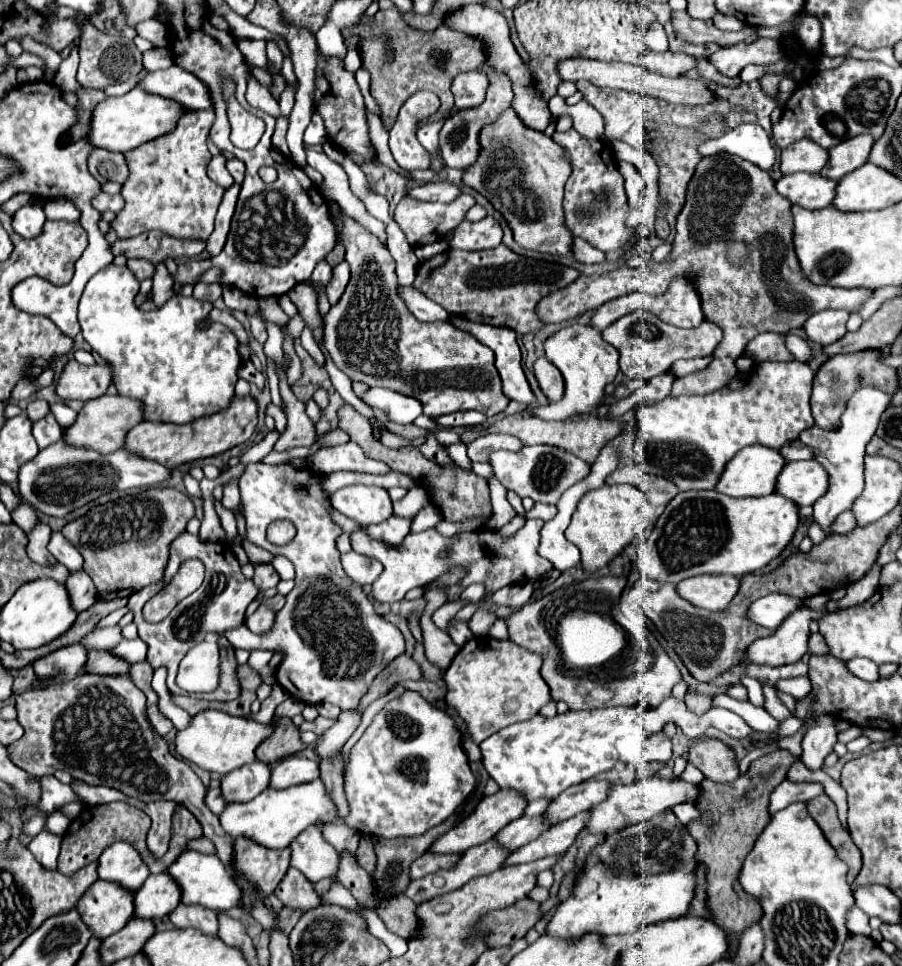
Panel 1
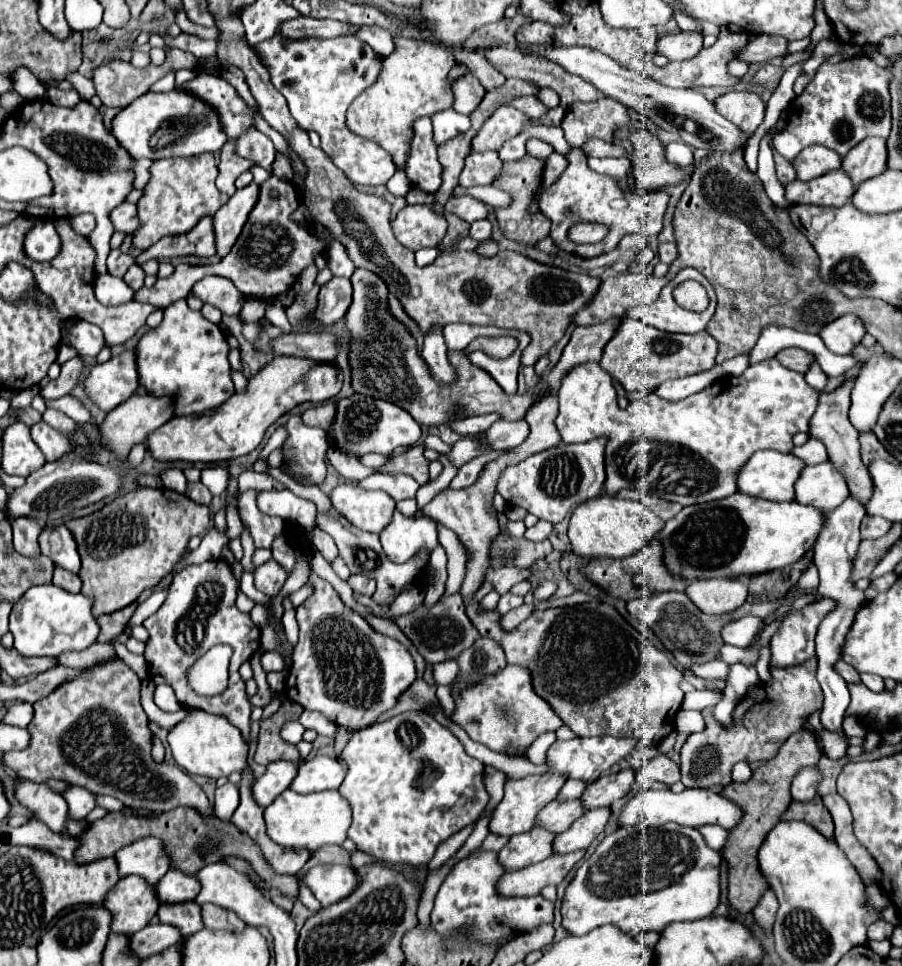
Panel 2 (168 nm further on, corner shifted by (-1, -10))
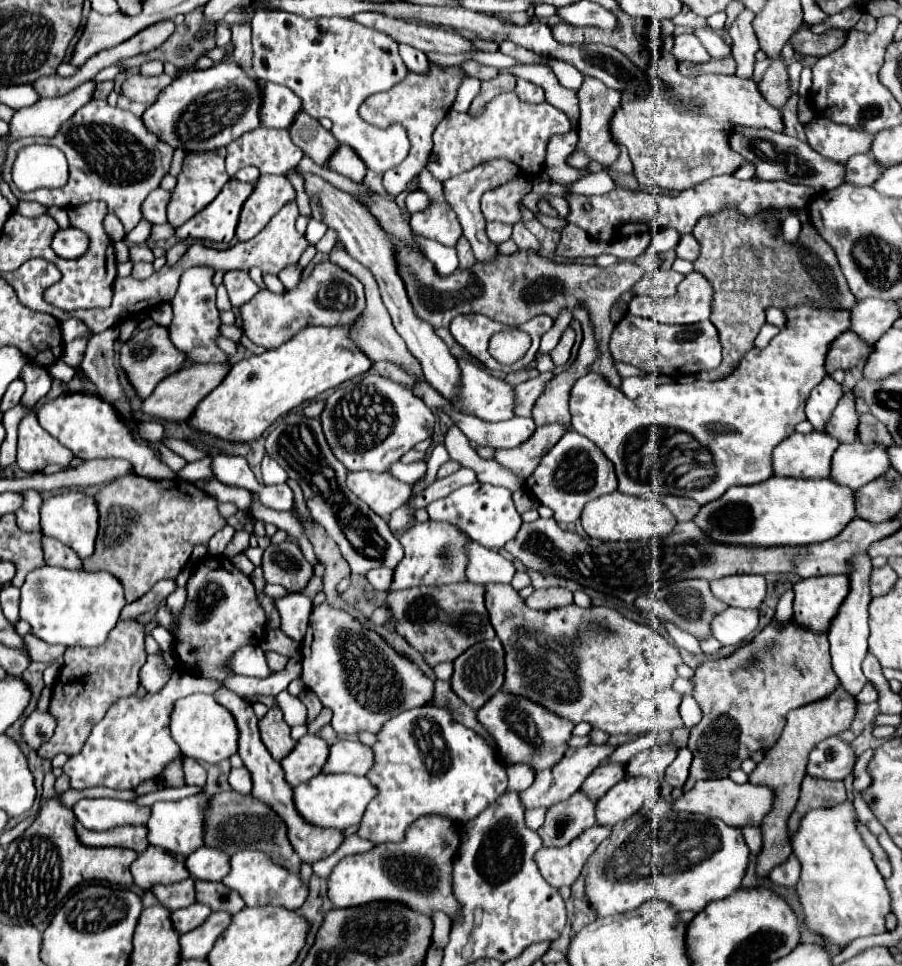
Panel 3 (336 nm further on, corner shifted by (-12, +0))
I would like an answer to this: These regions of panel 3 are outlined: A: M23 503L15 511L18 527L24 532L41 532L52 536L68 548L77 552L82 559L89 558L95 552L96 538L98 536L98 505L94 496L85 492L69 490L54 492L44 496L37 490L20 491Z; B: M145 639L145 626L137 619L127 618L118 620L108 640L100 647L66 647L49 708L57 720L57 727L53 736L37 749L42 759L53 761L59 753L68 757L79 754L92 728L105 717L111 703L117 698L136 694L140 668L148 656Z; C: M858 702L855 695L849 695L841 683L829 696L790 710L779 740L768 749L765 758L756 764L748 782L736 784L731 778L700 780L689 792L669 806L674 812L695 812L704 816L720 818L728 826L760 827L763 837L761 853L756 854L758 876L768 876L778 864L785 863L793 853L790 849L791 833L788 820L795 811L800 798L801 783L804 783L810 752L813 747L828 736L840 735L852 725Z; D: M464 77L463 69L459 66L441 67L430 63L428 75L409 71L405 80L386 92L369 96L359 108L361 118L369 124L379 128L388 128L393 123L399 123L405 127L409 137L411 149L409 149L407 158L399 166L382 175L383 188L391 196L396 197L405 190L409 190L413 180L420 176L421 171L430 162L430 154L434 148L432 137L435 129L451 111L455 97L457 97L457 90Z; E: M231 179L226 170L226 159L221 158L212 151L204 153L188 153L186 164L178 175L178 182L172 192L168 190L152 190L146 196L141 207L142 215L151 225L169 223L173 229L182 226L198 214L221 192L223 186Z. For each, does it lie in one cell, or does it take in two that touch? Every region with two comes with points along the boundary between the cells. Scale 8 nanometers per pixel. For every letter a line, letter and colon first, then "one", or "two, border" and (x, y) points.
A: two, border (45, 496), (39, 508), (41, 531)
B: one
C: two, border (748, 781), (754, 784), (766, 785), (774, 794), (772, 807), (762, 818), (760, 826)
D: one
E: two, border (172, 192), (166, 207), (168, 222)

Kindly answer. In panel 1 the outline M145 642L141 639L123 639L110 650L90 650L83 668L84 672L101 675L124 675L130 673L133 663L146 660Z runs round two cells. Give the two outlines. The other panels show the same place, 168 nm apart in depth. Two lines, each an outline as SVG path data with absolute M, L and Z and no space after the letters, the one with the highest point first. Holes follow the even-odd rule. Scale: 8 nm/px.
M123 639L115 648L112 648L110 653L115 655L115 657L119 657L124 662L137 663L142 662L142 660L146 660L146 652L147 652L145 642L141 641L141 639Z
M90 650L83 671L101 675L124 675L130 673L131 666L131 663L112 655L110 650Z

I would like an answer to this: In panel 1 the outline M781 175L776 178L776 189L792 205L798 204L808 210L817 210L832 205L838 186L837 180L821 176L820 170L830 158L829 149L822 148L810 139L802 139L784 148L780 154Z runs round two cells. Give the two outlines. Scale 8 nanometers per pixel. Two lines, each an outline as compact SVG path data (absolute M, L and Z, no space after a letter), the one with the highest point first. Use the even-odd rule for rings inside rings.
M802 139L784 148L780 154L782 175L797 172L820 173L830 158L829 149L822 148L810 139Z
M797 172L776 178L776 189L792 205L798 204L808 210L817 210L832 205L836 196L837 180L830 180L821 173Z

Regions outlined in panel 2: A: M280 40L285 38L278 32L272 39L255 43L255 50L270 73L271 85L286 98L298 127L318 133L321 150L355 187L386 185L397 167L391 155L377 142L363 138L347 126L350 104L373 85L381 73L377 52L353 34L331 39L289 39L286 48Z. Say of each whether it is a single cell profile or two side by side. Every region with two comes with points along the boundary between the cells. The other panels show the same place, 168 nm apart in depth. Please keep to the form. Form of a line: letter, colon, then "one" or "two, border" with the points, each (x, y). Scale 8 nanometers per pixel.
A: one

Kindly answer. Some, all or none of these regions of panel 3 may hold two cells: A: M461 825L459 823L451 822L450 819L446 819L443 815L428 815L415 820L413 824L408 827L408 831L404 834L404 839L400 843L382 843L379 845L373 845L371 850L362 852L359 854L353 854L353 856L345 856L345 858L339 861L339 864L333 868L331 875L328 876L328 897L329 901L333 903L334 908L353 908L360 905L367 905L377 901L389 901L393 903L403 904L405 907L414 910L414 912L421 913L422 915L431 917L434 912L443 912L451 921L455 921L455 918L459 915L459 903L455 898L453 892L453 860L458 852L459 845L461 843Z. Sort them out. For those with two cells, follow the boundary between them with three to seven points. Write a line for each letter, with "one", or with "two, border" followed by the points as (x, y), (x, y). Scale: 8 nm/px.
A: one

